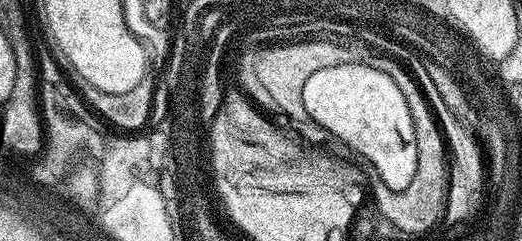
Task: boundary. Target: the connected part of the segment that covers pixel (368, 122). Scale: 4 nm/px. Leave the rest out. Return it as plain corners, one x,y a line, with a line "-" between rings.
347,59
341,65
323,67
303,83
303,102
318,121
333,129
338,142
350,145
361,161
369,161
373,171
381,171
394,189
409,183
417,170
415,123
403,99
403,91
395,87
395,79
376,64

